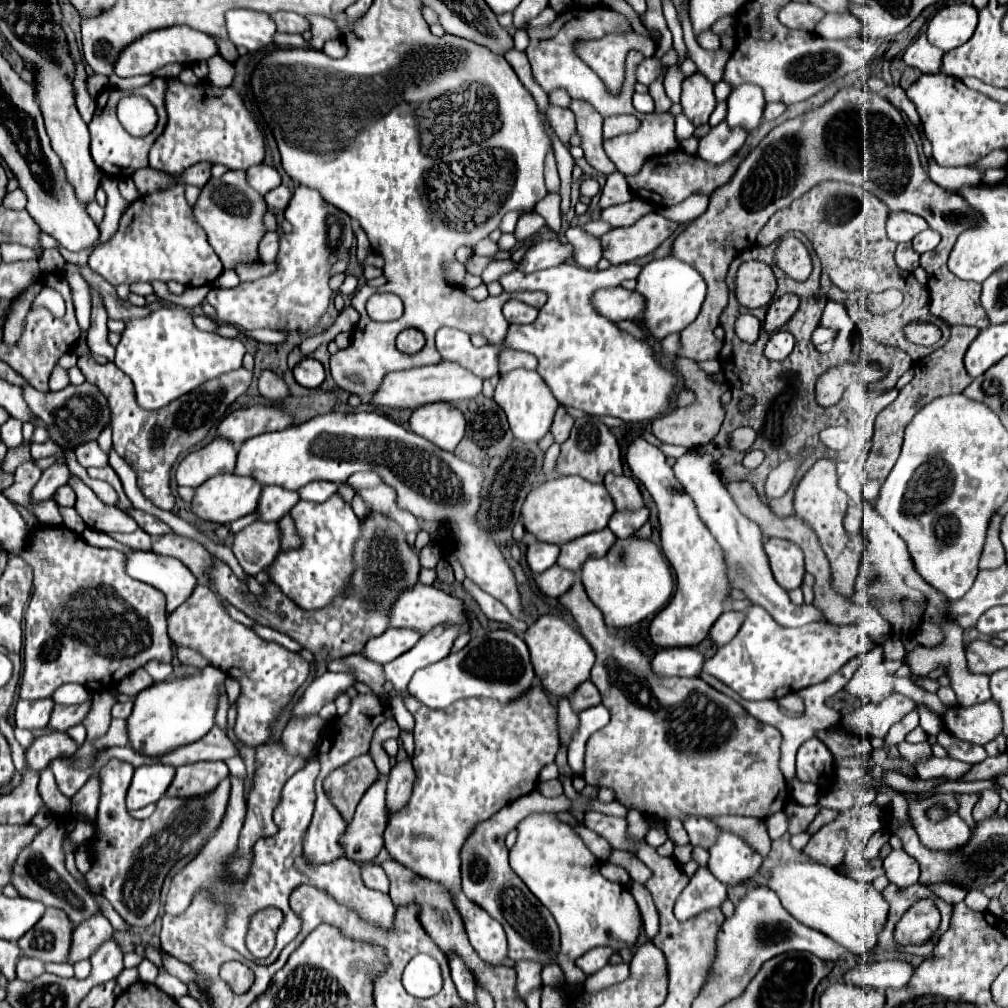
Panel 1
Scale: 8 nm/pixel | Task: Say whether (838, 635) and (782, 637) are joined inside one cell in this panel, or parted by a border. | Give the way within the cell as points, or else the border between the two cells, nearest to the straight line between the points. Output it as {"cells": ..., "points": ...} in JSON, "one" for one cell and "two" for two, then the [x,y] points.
{"cells":"one","points":[[825,636]]}

